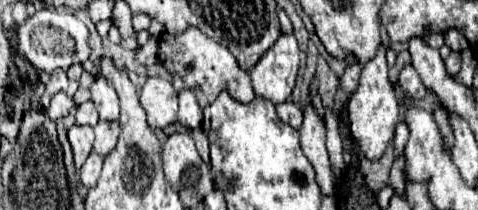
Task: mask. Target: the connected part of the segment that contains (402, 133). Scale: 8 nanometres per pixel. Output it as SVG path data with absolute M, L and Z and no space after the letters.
M398 124L396 128L396 136L394 136L394 156L400 158L402 156L402 150L406 148L406 142L408 142L408 126L406 124Z

